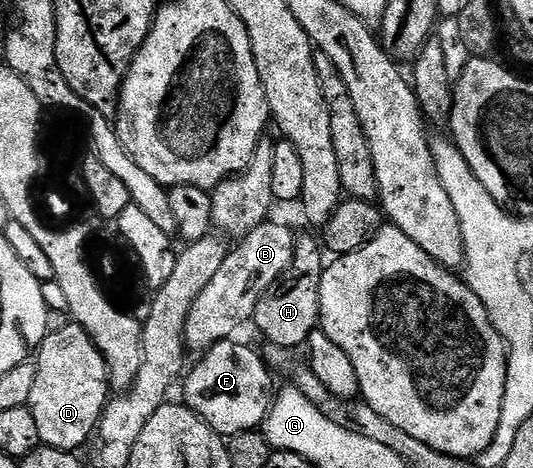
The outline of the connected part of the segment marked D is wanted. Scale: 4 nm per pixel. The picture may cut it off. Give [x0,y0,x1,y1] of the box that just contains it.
[28,322,111,452]

